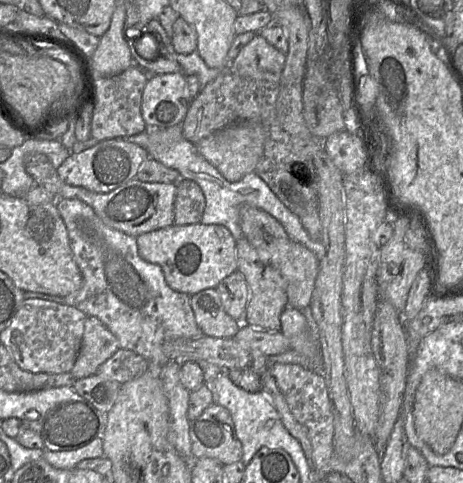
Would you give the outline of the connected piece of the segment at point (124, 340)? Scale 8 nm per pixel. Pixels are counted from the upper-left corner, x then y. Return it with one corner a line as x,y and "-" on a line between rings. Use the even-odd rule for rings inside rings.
59,198
56,206
83,276
82,286
57,303
97,317
117,337
121,348
142,355
152,367
162,367
174,360
164,351
168,340
204,335
196,323
190,295
173,290
167,284
162,268
140,256
135,236
107,226
82,200

